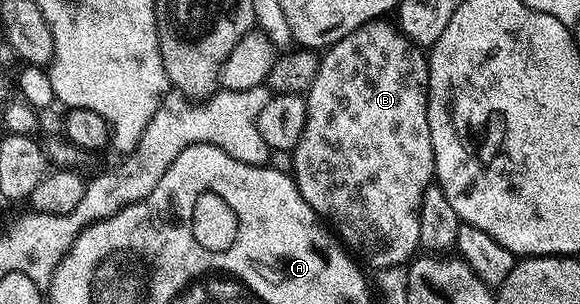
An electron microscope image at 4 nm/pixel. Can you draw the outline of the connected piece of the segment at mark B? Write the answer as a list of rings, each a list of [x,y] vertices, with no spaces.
[[[380,18],[363,24],[353,30],[345,38],[341,38],[322,53],[317,79],[307,91],[307,117],[305,130],[301,130],[301,138],[293,150],[293,167],[291,169],[298,192],[310,208],[318,213],[338,236],[338,239],[366,266],[374,270],[400,267],[408,263],[418,251],[420,240],[420,206],[424,192],[434,181],[435,159],[433,158],[433,142],[429,134],[429,118],[427,117],[427,87],[429,86],[429,60],[424,49],[413,43],[404,32],[399,31],[390,19]]]

